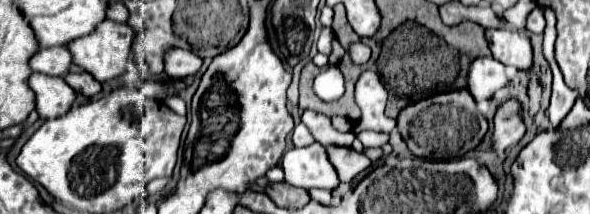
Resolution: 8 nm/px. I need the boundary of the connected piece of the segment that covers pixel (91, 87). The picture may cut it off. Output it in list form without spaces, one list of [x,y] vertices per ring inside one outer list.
[[[78,72],[78,74],[66,74],[64,76],[66,84],[78,92],[78,94],[84,94],[84,96],[96,96],[100,92],[100,82],[94,80],[90,74],[86,72]]]

